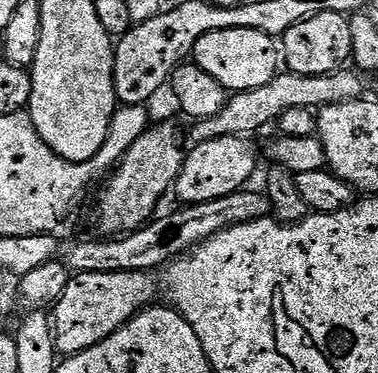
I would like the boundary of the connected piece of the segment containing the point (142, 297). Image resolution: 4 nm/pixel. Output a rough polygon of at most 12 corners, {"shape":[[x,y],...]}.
{"shape":[[76,272],[49,312],[60,357],[121,330],[151,272]]}

